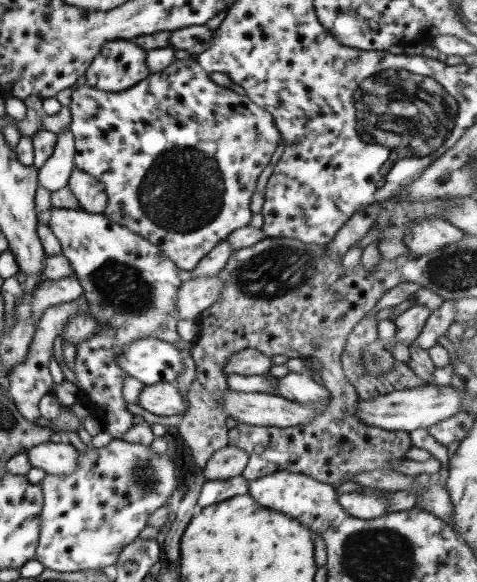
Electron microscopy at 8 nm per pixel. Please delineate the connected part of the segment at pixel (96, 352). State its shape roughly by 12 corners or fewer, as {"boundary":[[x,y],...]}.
{"boundary":[[51,207],[99,324],[71,369],[122,439],[118,352],[179,322],[178,266],[85,210]]}

